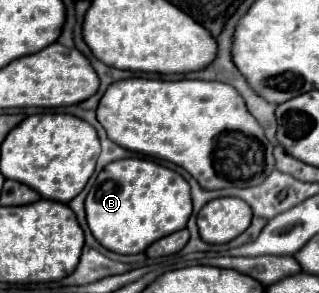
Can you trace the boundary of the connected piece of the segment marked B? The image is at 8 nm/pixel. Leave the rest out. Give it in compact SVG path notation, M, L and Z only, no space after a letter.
M120 159L106 165L86 197L86 221L94 239L114 253L142 253L164 235L180 231L192 213L190 185L176 171L146 159Z

